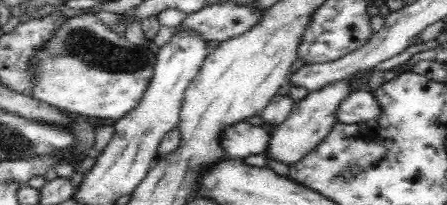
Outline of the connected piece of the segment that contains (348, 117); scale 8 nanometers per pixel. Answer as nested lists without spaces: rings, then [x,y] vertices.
[[[368,88],[352,91],[337,107],[337,123],[358,124],[378,117],[378,102]]]

